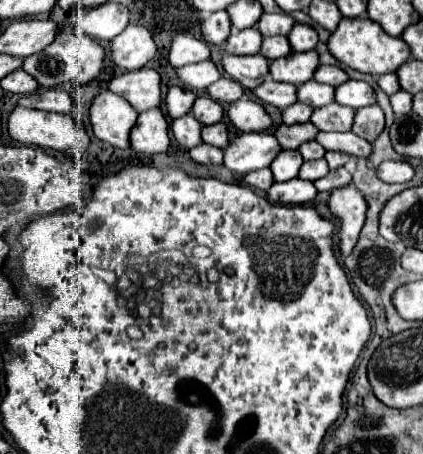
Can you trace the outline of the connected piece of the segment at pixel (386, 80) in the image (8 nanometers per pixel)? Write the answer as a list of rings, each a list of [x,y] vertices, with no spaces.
[[[385,74],[385,76],[381,76],[379,78],[379,86],[383,88],[383,92],[385,94],[395,94],[397,90],[401,90],[401,86],[399,86],[399,80],[397,80],[397,74]]]

